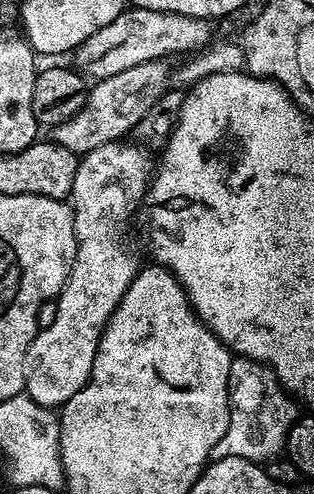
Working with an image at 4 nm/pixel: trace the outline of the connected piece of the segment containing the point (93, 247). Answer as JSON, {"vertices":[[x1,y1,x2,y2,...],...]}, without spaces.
{"vertices":[[130,140,109,142,92,152,81,155,76,168,76,180,72,184,70,198,74,207,74,227,78,251,72,264,70,278,64,284,54,302,52,324,39,329,38,335,26,353,26,389,24,393,36,400,36,404,60,408,90,379,92,364,96,360,102,333,106,331,108,320,116,312,124,292,132,284,140,269,138,254,130,247,130,217,146,201,146,191,152,177,152,158,145,154,141,145]]}

